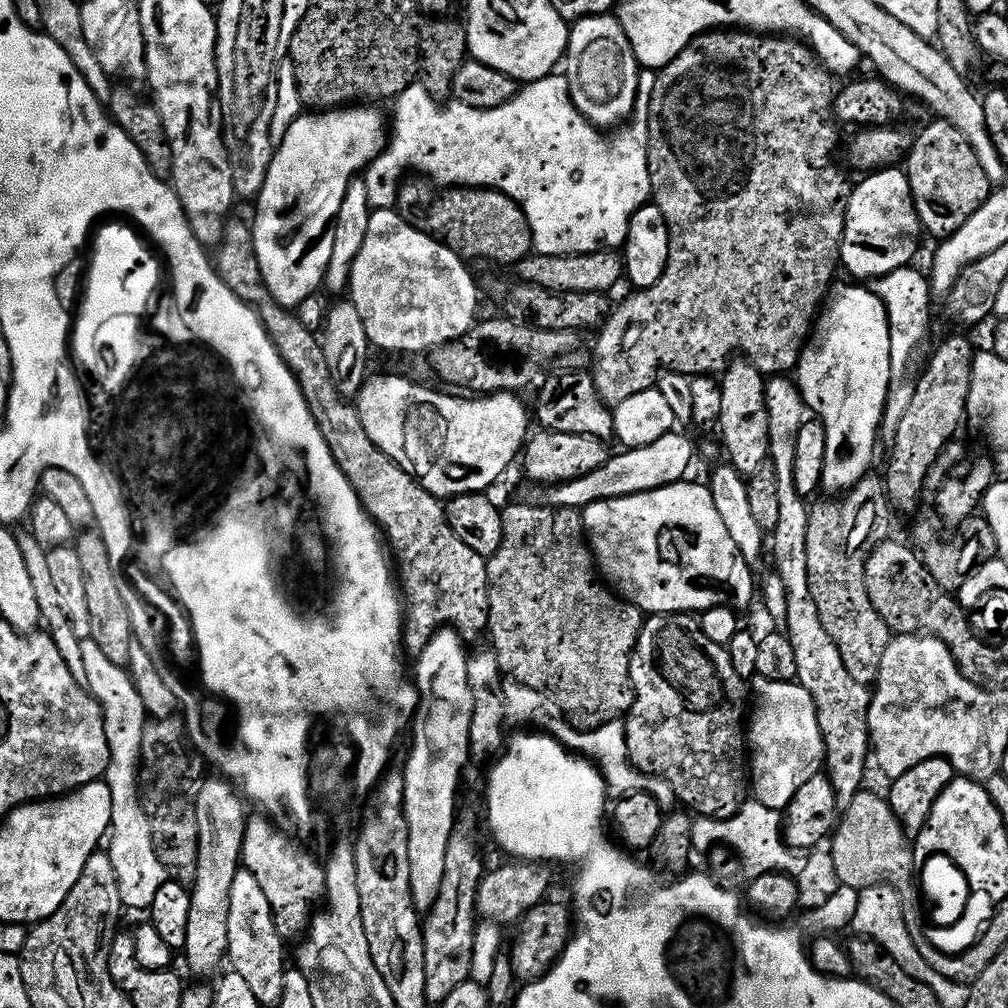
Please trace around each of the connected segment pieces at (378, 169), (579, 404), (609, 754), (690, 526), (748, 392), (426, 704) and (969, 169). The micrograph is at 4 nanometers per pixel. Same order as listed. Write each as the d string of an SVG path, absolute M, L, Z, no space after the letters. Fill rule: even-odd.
M553 74L544 80L534 80L527 85L525 90L517 91L516 97L508 104L503 104L490 110L472 109L468 105L457 102L448 102L443 106L441 101L436 100L426 90L423 82L411 84L401 96L395 101L396 125L391 125L390 139L386 147L363 173L363 180L366 182L366 194L368 195L368 206L373 210L381 208L396 208L396 195L400 193L400 186L405 179L407 168L413 168L413 173L427 178L437 186L459 186L461 188L493 188L495 192L506 194L515 202L517 206L524 209L526 218L530 222L532 231L532 247L541 256L581 256L591 252L602 252L605 250L620 250L628 241L628 227L632 221L632 215L641 206L649 203L653 199L652 183L650 182L650 170L648 169L648 146L647 143L640 142L640 145L628 144L624 136L616 140L616 144L611 144L607 140L605 133L597 128L595 124L587 120L574 106L572 95L568 89L568 77L564 74ZM480 120L488 120L488 128L479 128Z
M564 370L561 376L552 376L540 388L540 397L534 404L534 416L540 419L539 427L550 432L568 428L570 434L593 436L608 442L613 439L613 409L598 394L596 380L588 370Z
M623 719L612 720L600 728L591 730L578 729L574 724L568 722L562 742L569 751L583 754L597 763L611 795L619 798L632 792L648 792L659 802L664 811L673 811L678 802L673 787L664 779L648 776L633 767L632 761L628 757L628 739L625 734L625 726L626 722Z
M681 482L671 484L658 490L650 490L642 494L633 496L623 496L613 500L603 500L594 502L590 507L583 509L584 531L588 537L592 554L596 558L596 567L603 579L625 600L636 605L641 612L645 614L703 614L712 608L730 608L741 610L755 597L758 592L757 581L752 581L753 565L745 562L738 546L734 546L734 538L730 538L730 533L726 531L726 525L723 524L718 510L714 507L714 498L712 497L711 487L700 484L688 484Z
M736 358L725 367L719 387L722 394L722 412L718 431L728 451L727 463L733 464L745 478L753 476L764 464L769 463L768 435L770 422L766 410L764 386L766 376L751 359Z
M455 630L435 632L428 644L418 654L414 683L424 717L416 728L408 761L402 765L404 774L404 813L410 830L410 890L417 912L427 914L436 904L442 890L442 874L446 874L446 846L450 846L450 834L456 825L456 795L460 792L460 775L470 761L472 747L472 711L475 708L470 679L470 652L464 649L466 641Z
M944 120L933 121L921 130L917 140L915 137L906 156L906 171L923 231L947 238L970 222L972 215L988 201L994 185L986 178L986 170L982 170L982 162L978 162L970 142Z

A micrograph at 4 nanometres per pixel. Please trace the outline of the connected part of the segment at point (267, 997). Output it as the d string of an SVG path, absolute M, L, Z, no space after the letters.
M243 870L234 878L234 886L230 886L230 926L228 927L228 954L231 971L242 974L246 978L246 986L254 994L254 998L262 1006L279 1005L284 997L284 947L279 930L270 910L270 902L266 902L266 894L262 886L254 879L254 874Z

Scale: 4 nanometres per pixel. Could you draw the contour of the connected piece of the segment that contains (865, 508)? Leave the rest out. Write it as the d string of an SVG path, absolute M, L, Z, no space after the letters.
M869 474L861 478L849 492L839 498L817 499L809 507L810 530L806 534L806 570L810 570L810 594L818 606L818 618L826 626L826 634L834 638L850 678L865 686L875 685L882 654L894 639L882 622L870 594L866 594L866 562L877 544L889 535L894 509L888 498L883 475Z

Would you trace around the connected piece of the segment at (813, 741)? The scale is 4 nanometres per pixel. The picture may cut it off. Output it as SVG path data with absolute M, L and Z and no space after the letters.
M756 676L750 688L756 691L756 705L750 708L746 744L750 749L750 792L770 810L783 813L794 794L810 778L821 775L825 767L824 739L818 726L818 714L810 694L799 682L767 680Z

